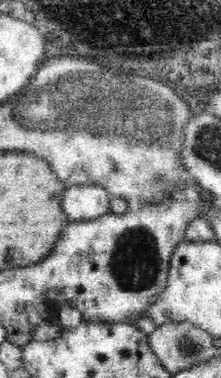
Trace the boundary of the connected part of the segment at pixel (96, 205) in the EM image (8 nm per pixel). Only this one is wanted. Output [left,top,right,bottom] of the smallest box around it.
[61,184,109,222]

